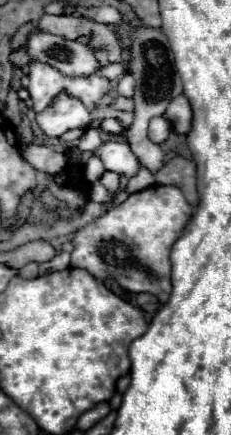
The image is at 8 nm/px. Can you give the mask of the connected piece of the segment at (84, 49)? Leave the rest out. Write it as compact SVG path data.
M35 29L35 31L27 37L25 49L27 49L27 53L29 53L29 63L25 65L25 71L29 71L29 65L31 65L31 63L47 63L47 65L55 67L59 73L67 75L67 77L99 75L99 77L105 77L105 79L113 81L113 79L117 79L121 73L125 73L125 65L123 65L123 63L101 65L101 63L95 59L95 53L91 51L91 47L87 47L85 43L81 43L81 41L69 41L69 39L61 37L61 35L53 35L53 33L39 31L39 29Z

